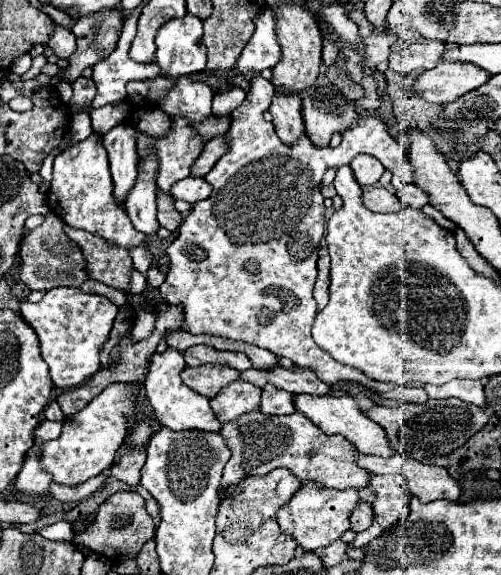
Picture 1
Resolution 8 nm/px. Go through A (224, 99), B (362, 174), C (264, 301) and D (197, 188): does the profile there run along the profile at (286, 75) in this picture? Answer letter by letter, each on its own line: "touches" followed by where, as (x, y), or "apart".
A: apart
B: apart
C: touches (273, 85)
D: apart

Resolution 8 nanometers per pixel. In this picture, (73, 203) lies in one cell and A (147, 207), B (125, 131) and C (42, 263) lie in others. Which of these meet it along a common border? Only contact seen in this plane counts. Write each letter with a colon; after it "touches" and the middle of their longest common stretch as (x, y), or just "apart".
A: touches (132, 225)
B: touches (110, 173)
C: touches (58, 216)

